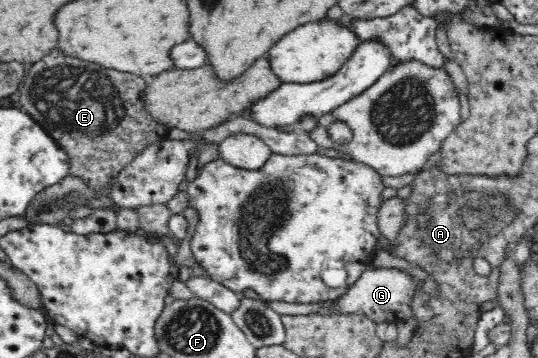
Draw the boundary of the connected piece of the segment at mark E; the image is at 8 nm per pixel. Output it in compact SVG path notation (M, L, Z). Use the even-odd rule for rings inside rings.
M58 49L34 64L17 93L27 113L70 159L68 175L82 180L97 197L107 194L117 174L146 146L167 138L168 129L159 126L142 107L147 79L94 68L94 64L73 60ZM66 72L70 74L68 80Z

